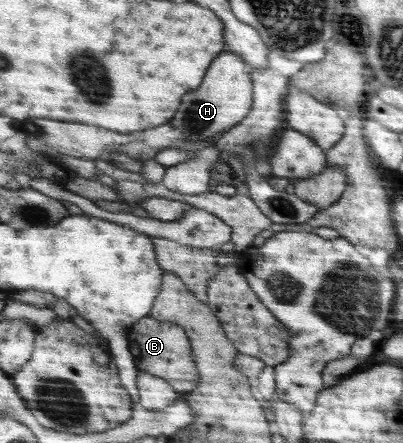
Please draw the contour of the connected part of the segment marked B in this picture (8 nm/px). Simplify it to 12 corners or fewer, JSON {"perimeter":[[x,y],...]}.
{"perimeter":[[149,316],[129,330],[135,366],[180,395],[200,384],[183,327]]}

